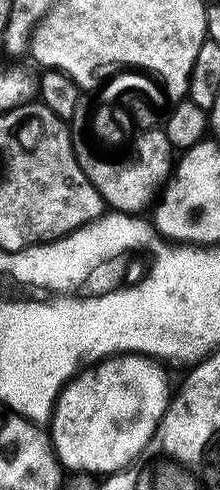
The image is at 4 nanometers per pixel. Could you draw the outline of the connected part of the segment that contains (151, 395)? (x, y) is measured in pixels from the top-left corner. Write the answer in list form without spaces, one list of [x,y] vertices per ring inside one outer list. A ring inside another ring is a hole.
[[[142,354],[109,356],[100,359],[94,366],[84,367],[67,381],[53,405],[53,415],[49,421],[51,443],[64,469],[72,473],[110,474],[126,468],[139,457],[157,430],[173,395],[172,389],[167,389],[167,376],[159,364],[162,363],[158,359]]]

